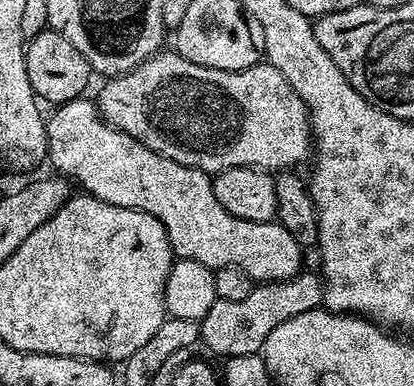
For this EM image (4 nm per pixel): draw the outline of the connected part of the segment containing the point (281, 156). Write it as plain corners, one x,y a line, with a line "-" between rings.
165,49
143,61
125,75
115,75
98,95
95,95
101,118
112,127
135,137
147,149
175,161
217,175
236,167
260,167
270,173
297,169
311,155
311,120
305,103
287,85
287,77
268,61
242,71
224,71
195,65
183,56

